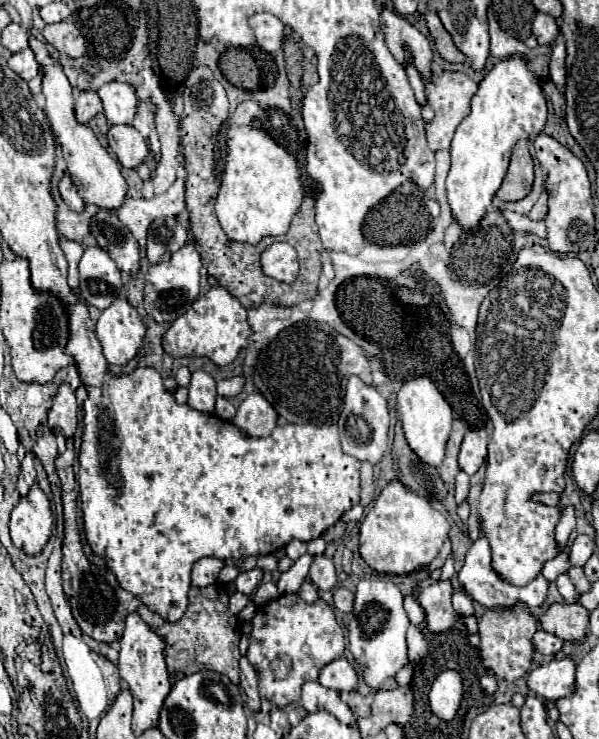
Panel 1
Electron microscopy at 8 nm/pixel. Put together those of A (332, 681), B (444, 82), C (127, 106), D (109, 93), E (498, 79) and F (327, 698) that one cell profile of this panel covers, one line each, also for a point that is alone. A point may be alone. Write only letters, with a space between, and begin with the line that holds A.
A
B
C D
E
F

